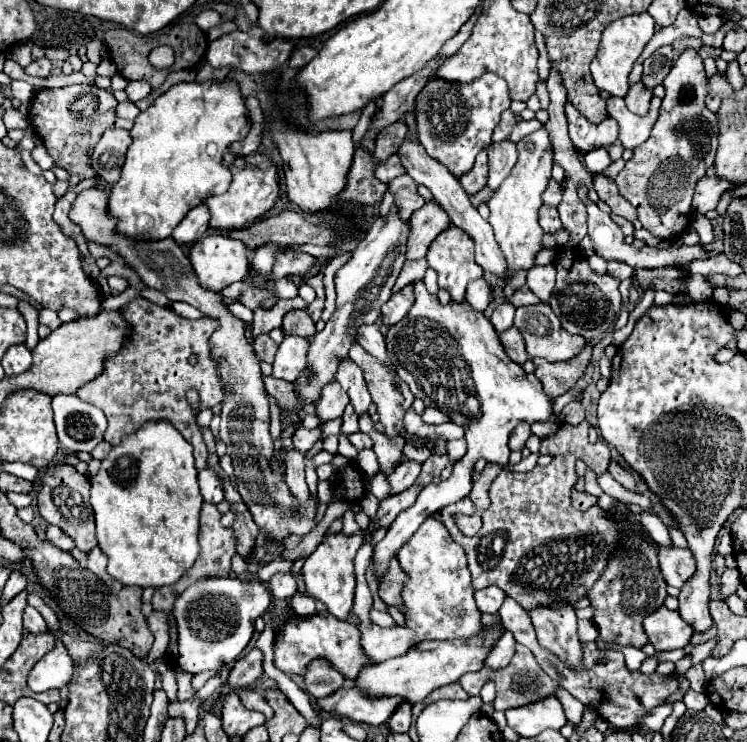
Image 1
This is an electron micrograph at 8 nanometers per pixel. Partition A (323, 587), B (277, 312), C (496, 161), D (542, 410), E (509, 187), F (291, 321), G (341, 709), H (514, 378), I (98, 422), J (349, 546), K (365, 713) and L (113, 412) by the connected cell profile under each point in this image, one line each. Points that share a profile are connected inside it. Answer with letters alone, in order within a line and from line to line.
A J
B
C
D H
E
F
G K
I
L

